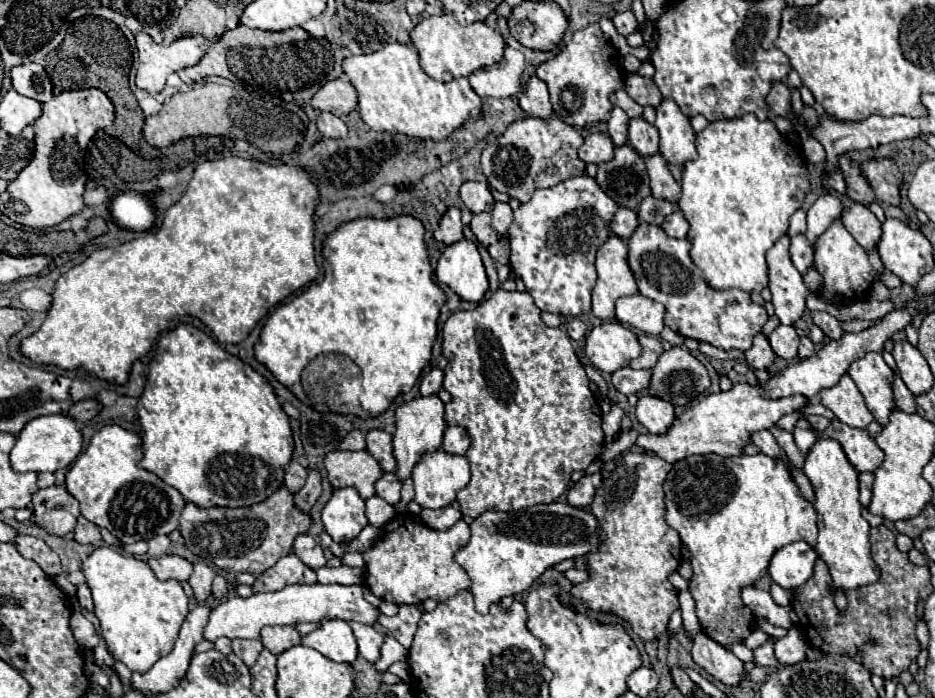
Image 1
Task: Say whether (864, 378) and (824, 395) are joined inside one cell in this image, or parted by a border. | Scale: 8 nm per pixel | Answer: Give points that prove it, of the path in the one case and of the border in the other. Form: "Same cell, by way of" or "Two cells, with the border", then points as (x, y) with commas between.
Two cells, with the border (848, 373), (861, 391), (863, 398), (865, 398), (867, 408), (873, 413), (874, 421)

